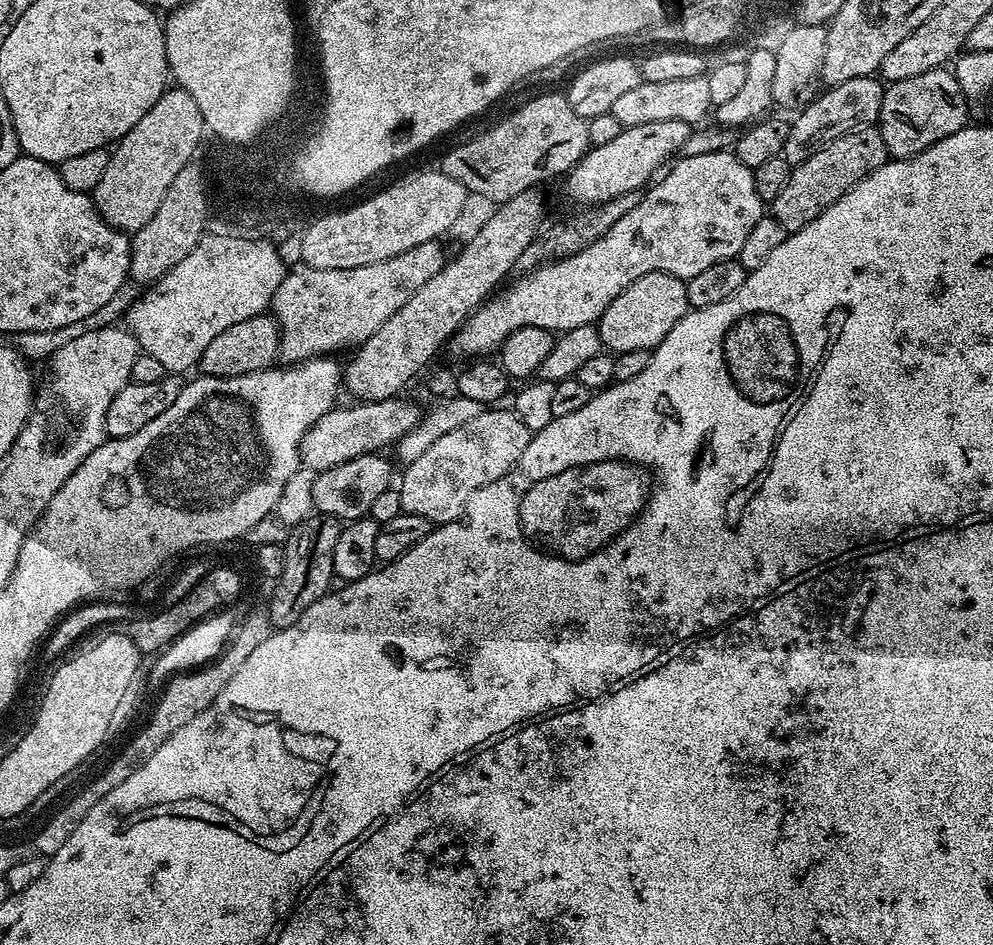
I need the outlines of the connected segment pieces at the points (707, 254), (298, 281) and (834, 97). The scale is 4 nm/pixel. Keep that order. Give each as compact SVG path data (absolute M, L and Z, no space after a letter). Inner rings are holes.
M732 150L697 156L681 155L659 177L660 184L653 183L641 195L638 206L622 214L622 218L618 218L618 222L614 222L614 226L610 226L610 230L606 230L602 238L578 250L576 254L563 256L560 260L550 260L547 264L520 274L524 276L517 275L503 291L485 300L452 335L450 349L456 356L488 358L499 353L506 338L510 338L510 334L514 334L514 330L519 328L538 326L547 332L559 334L574 330L574 326L596 324L606 306L610 306L610 302L614 302L614 298L618 298L618 294L622 294L626 286L646 274L665 272L687 282L694 278L694 274L714 266L714 262L737 259L742 250L742 242L746 242L746 234L750 234L752 227L766 212L765 201L760 199L752 174L753 169L742 166Z
M439 239L430 242L422 242L394 258L386 258L377 264L370 266L354 266L353 268L309 268L299 266L287 273L284 281L278 286L270 305L271 315L275 316L280 326L280 356L289 365L302 364L306 360L328 358L339 348L355 349L363 340L370 338L394 310L398 310L442 266L446 263L444 248Z
M875 75L850 78L850 82L834 84L823 90L825 92L821 96L819 93L793 115L796 117L791 117L786 134L786 146L782 153L787 164L795 166L806 162L810 154L814 154L831 140L836 140L847 132L855 132L858 128L875 125L880 117L885 85Z

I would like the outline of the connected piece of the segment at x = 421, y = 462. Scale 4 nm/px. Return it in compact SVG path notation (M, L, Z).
M492 406L483 410L478 418L473 418L470 422L465 422L456 430L451 430L448 434L427 447L425 451L414 462L410 462L403 469L404 477L399 477L398 487L402 498L402 513L426 518L429 525L439 526L449 524L461 519L464 515L464 508L468 504L470 494L498 478L502 478L506 473L512 471L512 467L522 458L522 450L532 441L534 433L517 418L515 411L504 409L504 406Z

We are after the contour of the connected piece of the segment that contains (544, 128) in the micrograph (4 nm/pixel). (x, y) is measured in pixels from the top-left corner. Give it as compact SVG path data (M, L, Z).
M554 90L526 101L517 112L510 113L493 128L450 149L448 157L438 164L439 171L462 182L473 197L492 200L493 205L505 204L517 194L543 185L543 180L563 177L590 147L588 121L574 114L567 95L550 91Z

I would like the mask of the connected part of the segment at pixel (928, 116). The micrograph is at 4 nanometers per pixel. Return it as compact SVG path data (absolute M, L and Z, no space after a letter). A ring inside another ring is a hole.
M947 67L935 68L926 70L926 74L914 74L914 78L901 80L904 81L904 116L896 116L896 128L900 128L900 132L888 124L888 136L896 136L892 148L900 148L900 152L913 156L934 146L934 142L942 142L942 138L950 138L950 134L958 134L958 130L969 127L970 101L962 94L955 71Z

